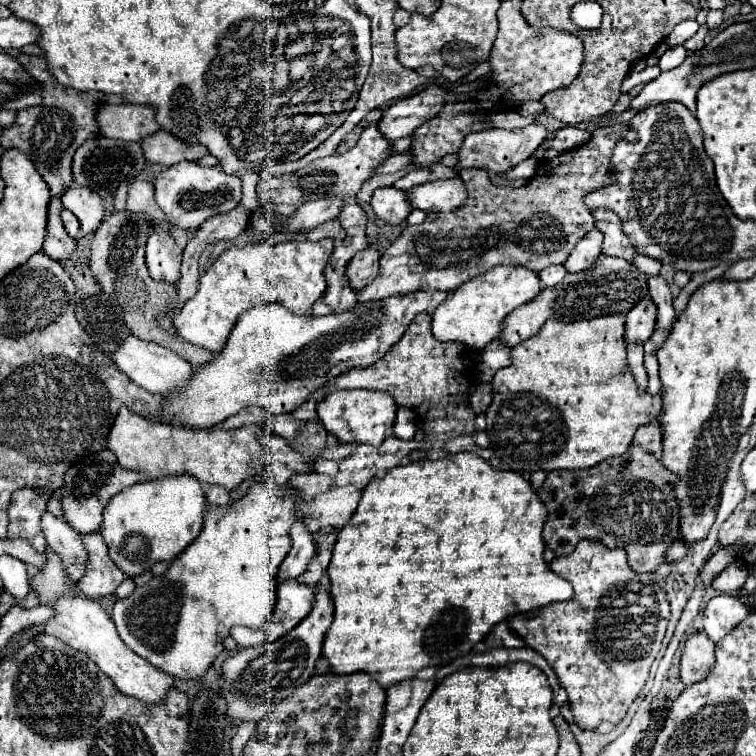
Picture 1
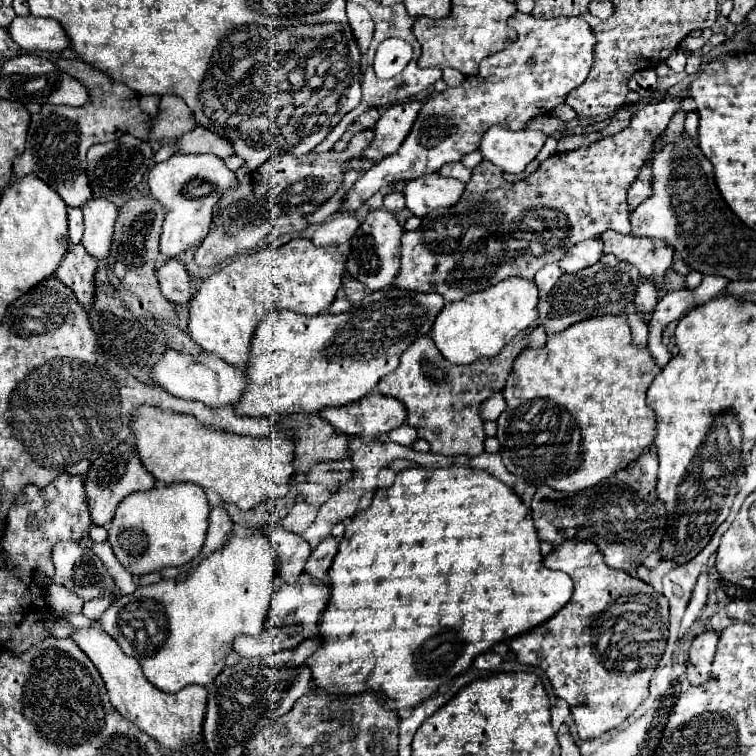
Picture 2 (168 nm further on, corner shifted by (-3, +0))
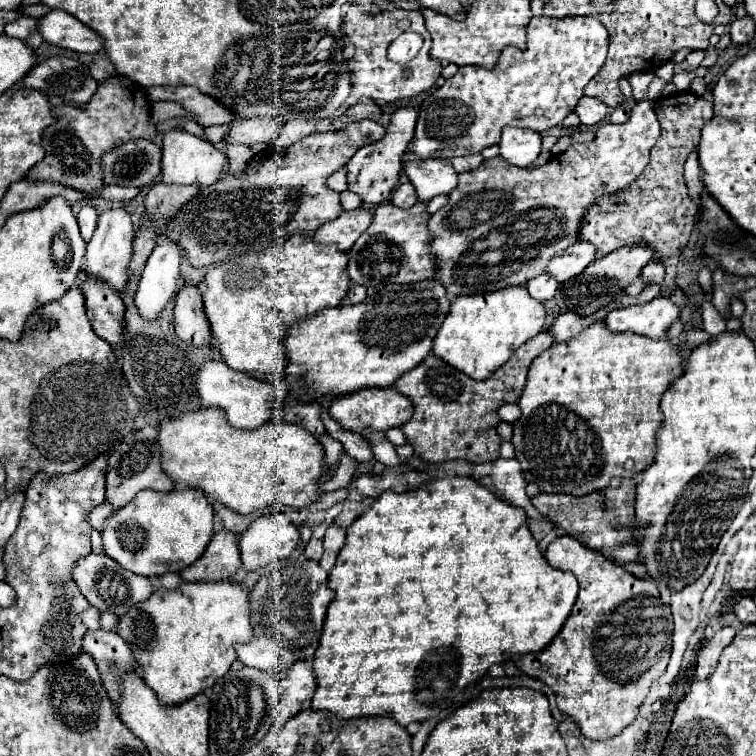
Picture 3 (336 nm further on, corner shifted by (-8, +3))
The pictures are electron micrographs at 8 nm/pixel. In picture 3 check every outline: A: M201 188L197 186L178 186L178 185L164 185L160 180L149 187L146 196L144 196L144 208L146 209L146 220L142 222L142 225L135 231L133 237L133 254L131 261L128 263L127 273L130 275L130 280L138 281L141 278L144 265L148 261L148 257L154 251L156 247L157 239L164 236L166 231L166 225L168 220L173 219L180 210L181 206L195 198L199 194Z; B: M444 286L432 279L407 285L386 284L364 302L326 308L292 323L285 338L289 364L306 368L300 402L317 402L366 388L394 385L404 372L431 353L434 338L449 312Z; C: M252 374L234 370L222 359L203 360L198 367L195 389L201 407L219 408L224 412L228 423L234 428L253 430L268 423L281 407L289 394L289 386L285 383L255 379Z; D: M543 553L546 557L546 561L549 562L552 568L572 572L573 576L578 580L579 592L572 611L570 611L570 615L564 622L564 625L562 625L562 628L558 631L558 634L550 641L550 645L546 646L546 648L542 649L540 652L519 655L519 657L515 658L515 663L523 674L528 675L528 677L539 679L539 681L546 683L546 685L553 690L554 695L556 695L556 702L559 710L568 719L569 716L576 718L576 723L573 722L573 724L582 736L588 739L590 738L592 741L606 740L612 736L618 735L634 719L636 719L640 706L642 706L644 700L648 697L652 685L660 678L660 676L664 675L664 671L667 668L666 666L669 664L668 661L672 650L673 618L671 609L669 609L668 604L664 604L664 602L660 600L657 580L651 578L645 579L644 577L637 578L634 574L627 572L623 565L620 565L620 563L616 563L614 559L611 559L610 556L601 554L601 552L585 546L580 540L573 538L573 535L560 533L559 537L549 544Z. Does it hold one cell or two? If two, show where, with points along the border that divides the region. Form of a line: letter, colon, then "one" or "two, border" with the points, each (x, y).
A: one
B: one
C: one
D: one

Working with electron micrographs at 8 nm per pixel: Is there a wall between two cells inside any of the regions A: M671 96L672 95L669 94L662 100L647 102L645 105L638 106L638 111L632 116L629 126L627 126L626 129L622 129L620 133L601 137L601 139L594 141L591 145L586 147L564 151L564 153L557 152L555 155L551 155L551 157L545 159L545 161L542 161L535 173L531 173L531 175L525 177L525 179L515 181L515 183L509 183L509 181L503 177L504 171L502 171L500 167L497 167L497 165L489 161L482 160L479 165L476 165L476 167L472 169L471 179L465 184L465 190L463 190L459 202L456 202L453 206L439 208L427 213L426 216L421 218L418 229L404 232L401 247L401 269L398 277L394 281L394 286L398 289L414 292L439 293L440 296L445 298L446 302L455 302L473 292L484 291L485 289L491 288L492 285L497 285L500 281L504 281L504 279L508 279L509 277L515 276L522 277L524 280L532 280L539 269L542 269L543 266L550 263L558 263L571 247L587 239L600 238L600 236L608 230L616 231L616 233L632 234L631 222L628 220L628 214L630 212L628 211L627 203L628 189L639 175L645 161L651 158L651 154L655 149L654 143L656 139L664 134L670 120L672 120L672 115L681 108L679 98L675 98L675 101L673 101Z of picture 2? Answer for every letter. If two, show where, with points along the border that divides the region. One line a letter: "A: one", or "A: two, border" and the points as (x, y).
A: one

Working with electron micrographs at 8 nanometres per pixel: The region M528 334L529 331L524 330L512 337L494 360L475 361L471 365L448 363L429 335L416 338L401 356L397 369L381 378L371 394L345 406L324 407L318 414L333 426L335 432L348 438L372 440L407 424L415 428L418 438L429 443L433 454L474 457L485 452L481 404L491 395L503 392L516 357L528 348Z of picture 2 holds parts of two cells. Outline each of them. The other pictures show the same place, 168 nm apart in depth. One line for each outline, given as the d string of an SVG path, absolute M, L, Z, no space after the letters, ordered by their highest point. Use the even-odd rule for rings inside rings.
M524 330L516 337L512 337L512 341L508 346L505 346L502 352L499 352L499 356L495 356L494 360L475 361L475 364L471 365L448 363L441 352L435 348L429 335L416 338L401 356L397 369L381 378L373 391L394 397L405 405L405 410L407 410L406 424L415 428L418 438L429 443L431 453L454 458L457 458L458 455L466 455L467 458L474 457L485 452L486 436L483 429L484 420L480 414L481 404L491 395L503 392L509 374L513 371L516 357L525 348L528 348L528 334L529 331Z
M374 391L359 399L359 401L345 406L324 407L324 409L318 411L318 414L325 421L328 421L338 434L343 434L348 438L361 438L364 441L372 440L375 437L379 437L379 435L388 435L393 429L406 424L407 419L407 410L405 410L403 403L398 399L394 399L394 397Z

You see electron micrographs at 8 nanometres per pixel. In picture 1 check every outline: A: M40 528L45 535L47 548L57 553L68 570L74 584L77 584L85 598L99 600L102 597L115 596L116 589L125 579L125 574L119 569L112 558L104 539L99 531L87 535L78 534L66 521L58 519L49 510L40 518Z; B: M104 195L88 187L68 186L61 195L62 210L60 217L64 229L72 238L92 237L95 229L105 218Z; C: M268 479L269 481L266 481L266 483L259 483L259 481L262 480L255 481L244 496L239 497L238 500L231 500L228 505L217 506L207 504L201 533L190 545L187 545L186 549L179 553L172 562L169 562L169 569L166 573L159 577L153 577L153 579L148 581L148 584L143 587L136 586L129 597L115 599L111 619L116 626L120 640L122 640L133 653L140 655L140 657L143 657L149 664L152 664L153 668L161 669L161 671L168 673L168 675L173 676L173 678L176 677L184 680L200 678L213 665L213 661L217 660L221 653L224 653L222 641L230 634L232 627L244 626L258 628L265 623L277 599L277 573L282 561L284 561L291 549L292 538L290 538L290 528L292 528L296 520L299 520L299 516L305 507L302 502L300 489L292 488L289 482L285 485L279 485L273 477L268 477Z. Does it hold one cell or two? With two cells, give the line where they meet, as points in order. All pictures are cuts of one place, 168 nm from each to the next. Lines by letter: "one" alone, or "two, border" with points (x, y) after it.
A: two, border (81, 535), (81, 542), (87, 559), (83, 575), (77, 584)
B: two, border (63, 208), (66, 208), (79, 222), (81, 235)
C: one

